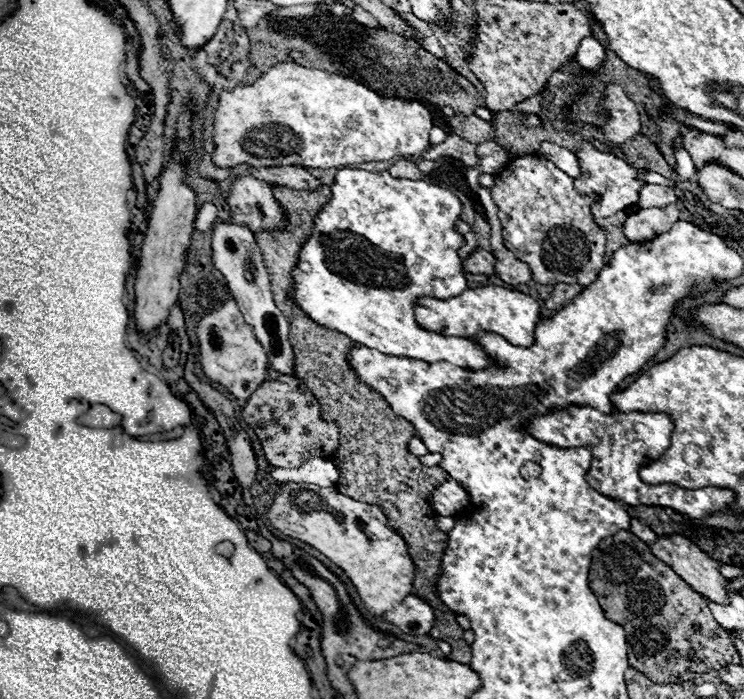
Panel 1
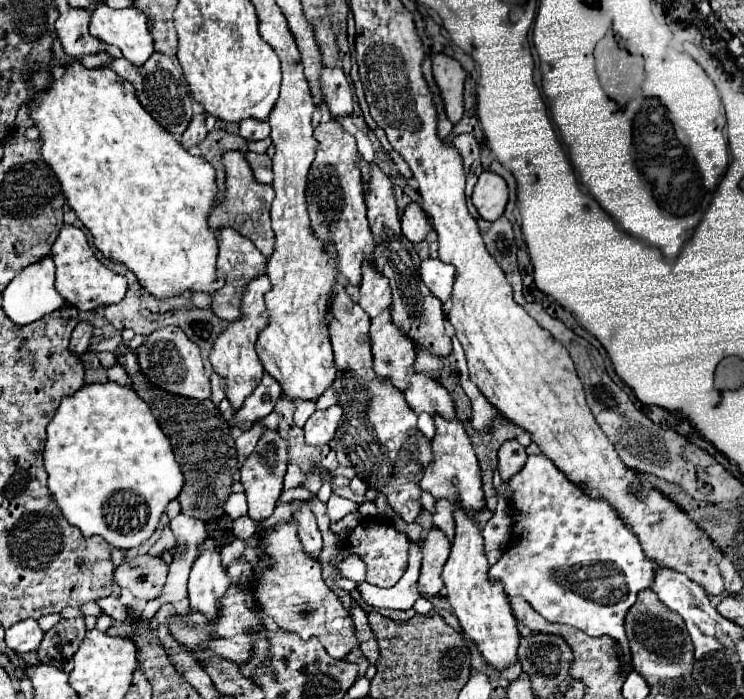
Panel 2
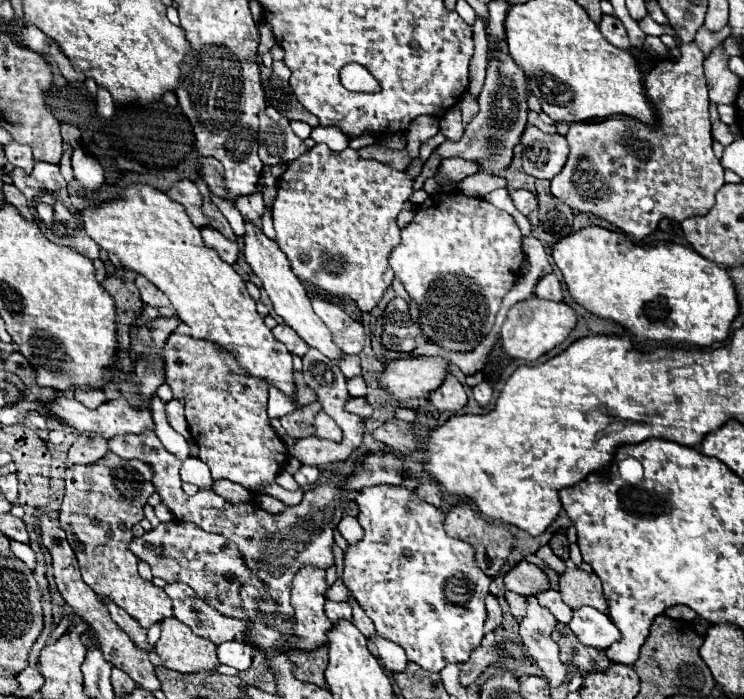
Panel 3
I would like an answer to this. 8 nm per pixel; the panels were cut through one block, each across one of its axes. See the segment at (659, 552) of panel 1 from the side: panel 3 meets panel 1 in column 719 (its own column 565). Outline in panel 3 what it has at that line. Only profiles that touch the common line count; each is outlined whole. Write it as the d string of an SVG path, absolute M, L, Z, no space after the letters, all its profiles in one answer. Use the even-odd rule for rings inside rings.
M566 566L560 574L560 594L570 608L594 606L600 612L606 612L606 600L602 596L602 582L598 576L580 570L578 566Z

